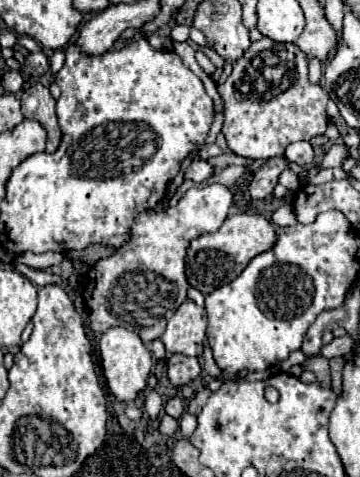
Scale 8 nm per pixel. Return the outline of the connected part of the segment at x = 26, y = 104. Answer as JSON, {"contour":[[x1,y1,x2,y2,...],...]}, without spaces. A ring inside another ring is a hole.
{"contour":[[41,83,29,87,23,97,23,115,29,119,39,121,47,131,47,153,55,153,61,143,61,129,55,115,55,99,51,97,49,89]]}

